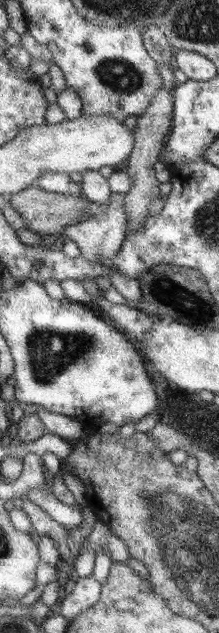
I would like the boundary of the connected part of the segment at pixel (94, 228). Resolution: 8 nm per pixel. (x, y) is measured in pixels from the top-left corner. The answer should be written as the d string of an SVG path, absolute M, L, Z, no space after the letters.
M103 204L102 211L64 226L64 239L71 239L88 261L114 259L126 239L126 210L122 205Z

